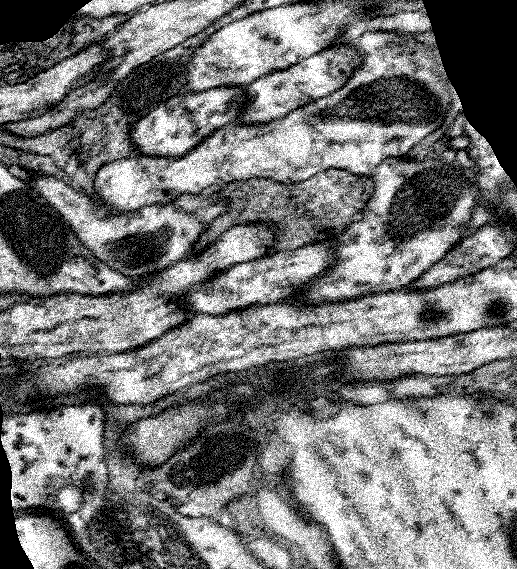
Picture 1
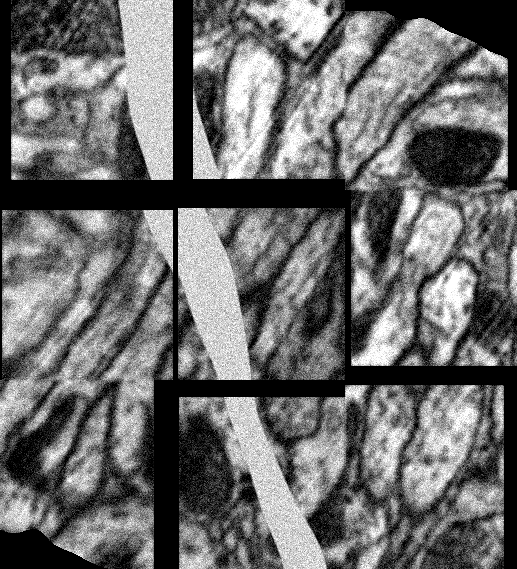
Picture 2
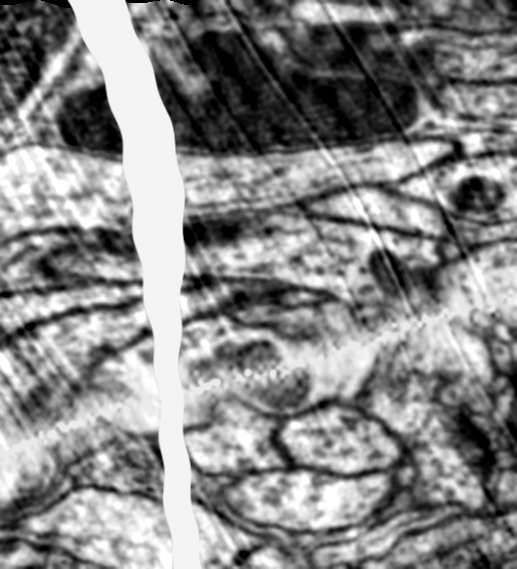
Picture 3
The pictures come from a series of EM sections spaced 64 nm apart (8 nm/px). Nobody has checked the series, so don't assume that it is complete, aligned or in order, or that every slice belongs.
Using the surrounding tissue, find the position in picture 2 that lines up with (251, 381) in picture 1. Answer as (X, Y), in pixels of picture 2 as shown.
(221, 226)

